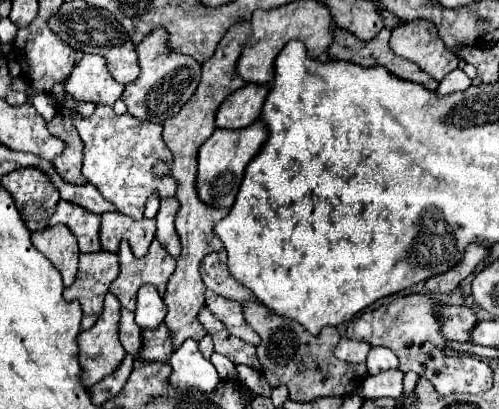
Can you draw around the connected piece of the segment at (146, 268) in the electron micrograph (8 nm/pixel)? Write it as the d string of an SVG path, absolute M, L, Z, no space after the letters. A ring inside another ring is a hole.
M127 240L119 246L119 266L121 272L117 280L111 284L111 294L121 302L123 308L135 310L137 290L143 284L154 285L160 295L166 291L169 276L175 270L175 260L163 250L159 240L151 242L151 250L145 258L135 258Z

